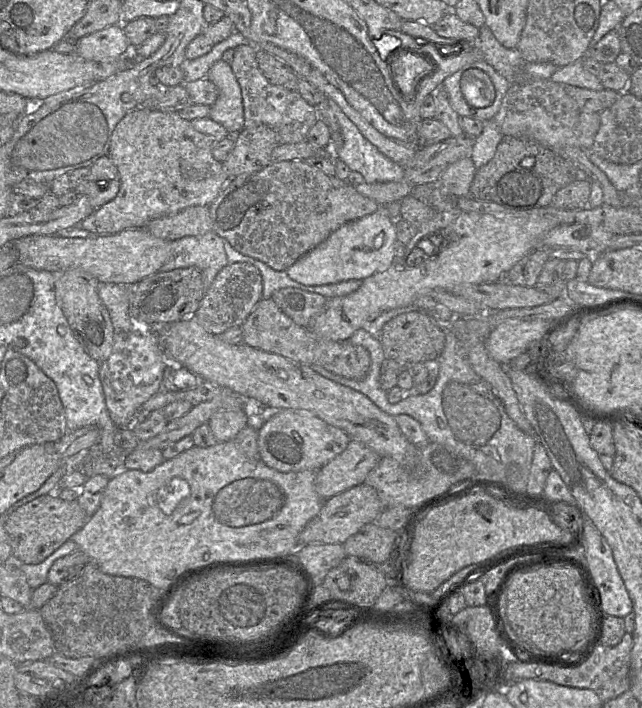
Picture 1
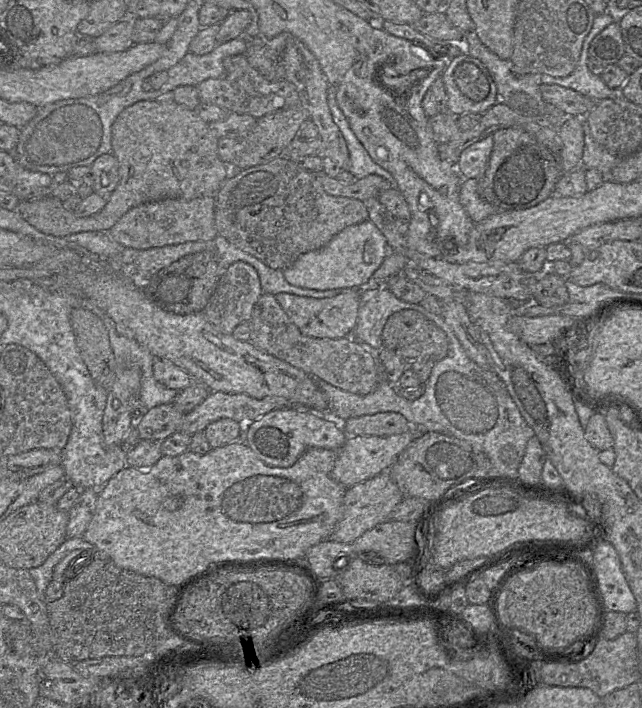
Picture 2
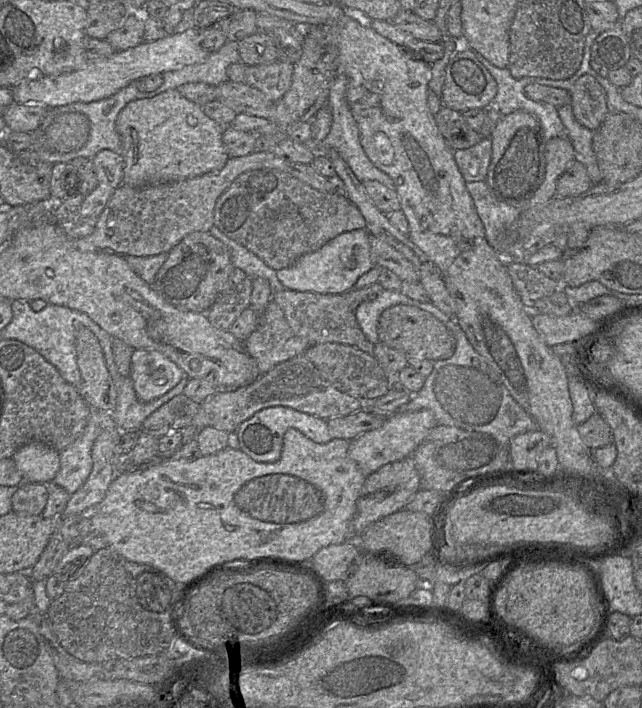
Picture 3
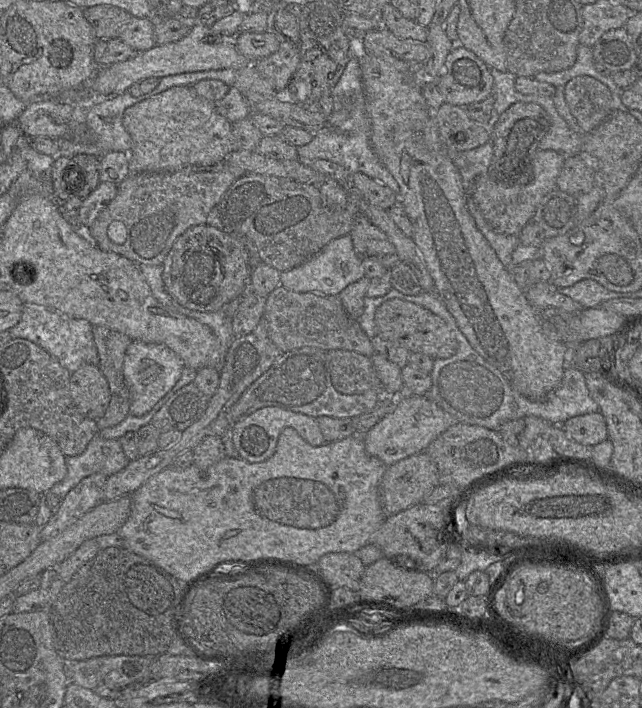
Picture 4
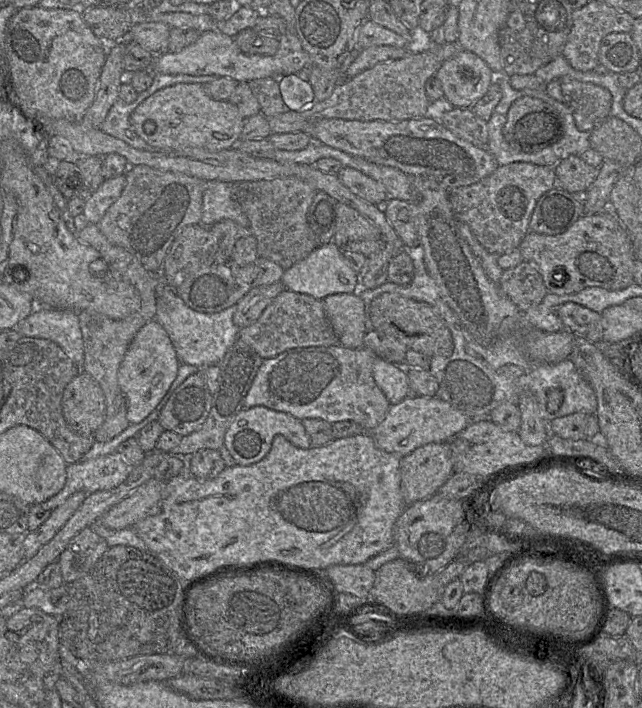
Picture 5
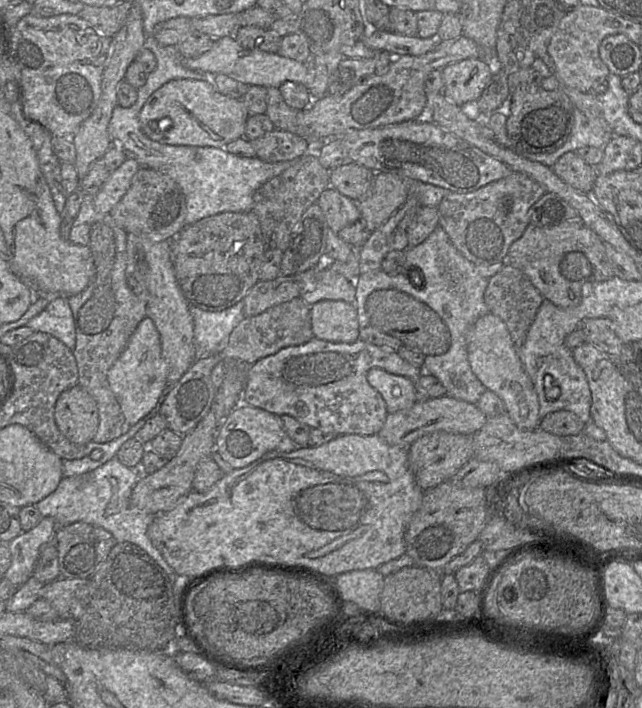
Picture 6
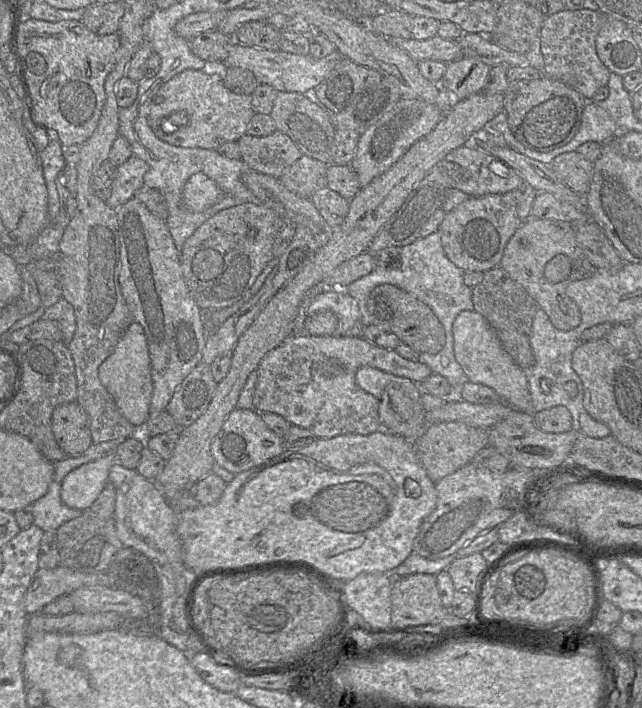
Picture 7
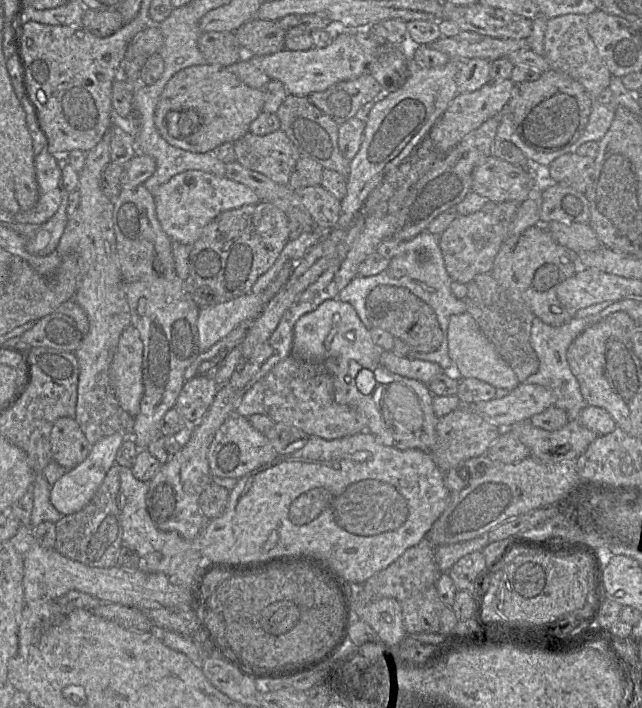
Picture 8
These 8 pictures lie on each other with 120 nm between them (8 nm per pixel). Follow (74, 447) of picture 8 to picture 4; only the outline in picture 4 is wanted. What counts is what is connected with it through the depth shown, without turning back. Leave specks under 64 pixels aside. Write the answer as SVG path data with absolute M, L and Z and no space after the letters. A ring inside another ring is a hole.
M84 364L70 377L70 395L77 410L84 416L98 420L110 402L109 384L99 366Z

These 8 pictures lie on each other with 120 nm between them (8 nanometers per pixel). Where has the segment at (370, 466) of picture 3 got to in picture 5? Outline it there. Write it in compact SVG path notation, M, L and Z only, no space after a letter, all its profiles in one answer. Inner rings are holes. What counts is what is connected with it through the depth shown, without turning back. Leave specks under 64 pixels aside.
M407 396L400 403L390 405L384 420L371 432L366 433L370 433L379 449L406 456L425 444L447 442L471 422L472 419L463 412L436 396Z

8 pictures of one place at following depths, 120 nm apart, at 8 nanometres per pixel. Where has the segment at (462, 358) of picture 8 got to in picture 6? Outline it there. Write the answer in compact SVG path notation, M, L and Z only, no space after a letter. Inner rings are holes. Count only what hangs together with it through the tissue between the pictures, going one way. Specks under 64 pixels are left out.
M491 313L479 317L468 332L467 352L472 372L487 390L501 398L513 423L524 431L538 428L541 418L537 393L519 359L518 348L512 342L506 324Z

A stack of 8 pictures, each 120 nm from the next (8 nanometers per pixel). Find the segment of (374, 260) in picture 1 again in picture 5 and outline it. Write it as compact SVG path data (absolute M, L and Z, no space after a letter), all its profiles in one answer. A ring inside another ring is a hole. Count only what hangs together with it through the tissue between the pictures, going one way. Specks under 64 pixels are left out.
M333 241L318 246L306 258L285 270L281 282L290 291L307 294L319 300L332 294L354 293L358 273L348 265L342 252L342 248Z

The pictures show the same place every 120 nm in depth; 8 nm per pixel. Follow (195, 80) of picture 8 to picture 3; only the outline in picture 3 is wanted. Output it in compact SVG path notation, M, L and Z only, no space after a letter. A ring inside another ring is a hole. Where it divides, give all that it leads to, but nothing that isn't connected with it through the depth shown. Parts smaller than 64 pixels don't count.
M177 89L129 102L119 112L115 122L124 159L122 184L143 187L221 170L229 158L222 141L224 127L209 118L202 107L183 97Z

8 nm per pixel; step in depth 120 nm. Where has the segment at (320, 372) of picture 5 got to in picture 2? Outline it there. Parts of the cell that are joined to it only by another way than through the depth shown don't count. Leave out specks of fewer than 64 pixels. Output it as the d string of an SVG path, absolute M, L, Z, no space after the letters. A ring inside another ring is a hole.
M212 391L204 401L184 415L179 431L192 436L222 418L250 424L272 410L290 406L295 405L279 396L256 399L246 394Z

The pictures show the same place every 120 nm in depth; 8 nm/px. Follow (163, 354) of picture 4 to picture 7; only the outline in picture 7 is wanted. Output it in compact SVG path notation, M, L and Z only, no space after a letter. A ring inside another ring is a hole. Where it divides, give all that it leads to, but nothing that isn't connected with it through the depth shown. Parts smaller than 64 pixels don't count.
M136 322L127 328L113 353L99 367L99 378L113 397L119 412L136 428L145 426L153 392L151 362L143 327Z

